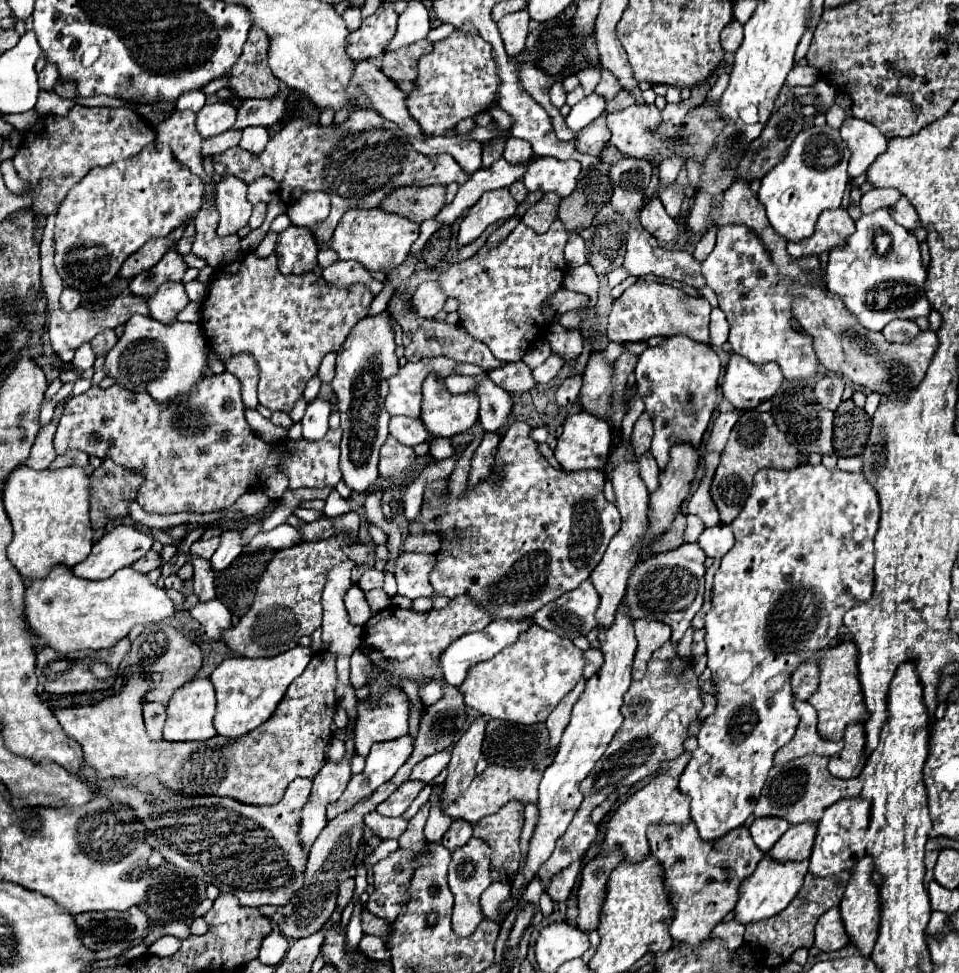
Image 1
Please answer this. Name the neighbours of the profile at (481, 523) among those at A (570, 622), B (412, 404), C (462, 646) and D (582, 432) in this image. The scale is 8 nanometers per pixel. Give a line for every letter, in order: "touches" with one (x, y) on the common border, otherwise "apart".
A: touches (560, 596)
B: apart
C: touches (513, 617)
D: touches (580, 469)

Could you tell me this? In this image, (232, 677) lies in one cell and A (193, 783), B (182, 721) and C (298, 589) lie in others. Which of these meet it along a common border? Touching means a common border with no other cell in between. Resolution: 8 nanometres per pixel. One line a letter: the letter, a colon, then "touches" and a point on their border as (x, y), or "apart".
A: touches (274, 709)
B: touches (215, 705)
C: touches (269, 656)

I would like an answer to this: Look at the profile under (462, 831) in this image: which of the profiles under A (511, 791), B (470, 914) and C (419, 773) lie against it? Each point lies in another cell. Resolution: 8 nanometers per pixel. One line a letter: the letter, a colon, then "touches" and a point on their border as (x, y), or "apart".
A: touches (464, 820)
B: touches (462, 845)
C: apart

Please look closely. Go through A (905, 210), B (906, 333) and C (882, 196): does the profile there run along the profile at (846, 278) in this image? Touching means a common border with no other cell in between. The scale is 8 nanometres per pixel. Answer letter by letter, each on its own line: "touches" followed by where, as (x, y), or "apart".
A: touches (897, 222)
B: touches (897, 318)
C: touches (876, 210)

